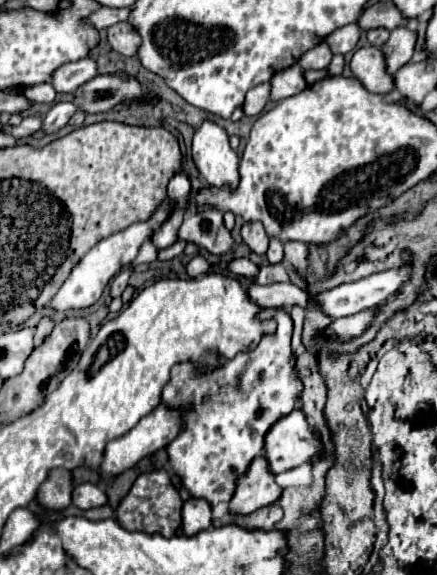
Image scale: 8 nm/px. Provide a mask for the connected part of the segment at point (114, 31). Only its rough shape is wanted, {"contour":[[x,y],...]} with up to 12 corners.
{"contour":[[130,22],[108,28],[108,42],[124,56],[136,56],[142,38]]}

